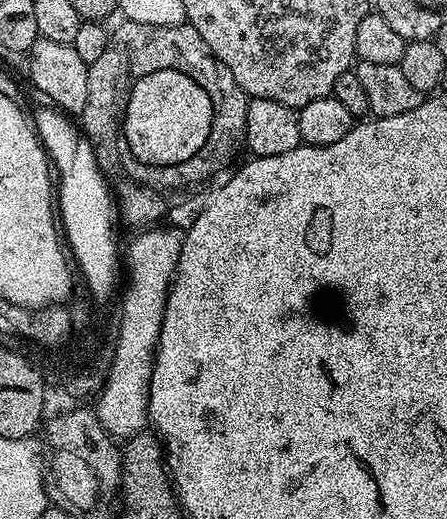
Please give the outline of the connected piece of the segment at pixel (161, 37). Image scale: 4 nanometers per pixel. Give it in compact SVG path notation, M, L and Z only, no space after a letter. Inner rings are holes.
M125 19L110 35L107 46L99 58L87 67L87 104L90 104L90 88L94 88L94 108L106 108L106 112L94 112L94 116L117 116L125 113L126 101L133 88L133 81L146 77L156 70L176 69L194 82L212 103L212 124L246 124L250 97L236 82L232 70L224 66L212 54L200 32L188 22L176 26L152 26L151 23L132 22ZM102 88L102 96L98 96Z

